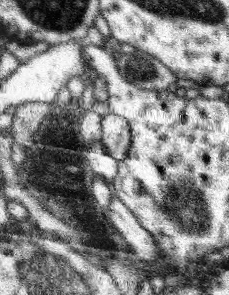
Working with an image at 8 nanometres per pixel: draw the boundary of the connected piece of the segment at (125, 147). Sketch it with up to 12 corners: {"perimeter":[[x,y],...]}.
{"perimeter":[[120,115],[101,120],[100,141],[116,160],[132,147],[132,128]]}

